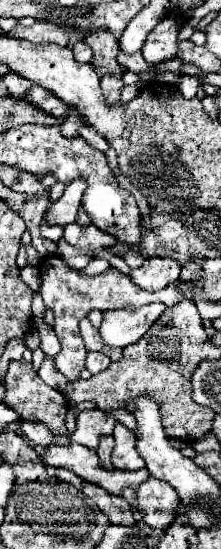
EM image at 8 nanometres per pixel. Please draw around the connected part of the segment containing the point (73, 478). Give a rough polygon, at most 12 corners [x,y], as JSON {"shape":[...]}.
{"shape":[[57,470],[57,478],[71,482],[111,524],[137,524],[129,502],[109,496],[93,484],[85,484],[69,470]]}

